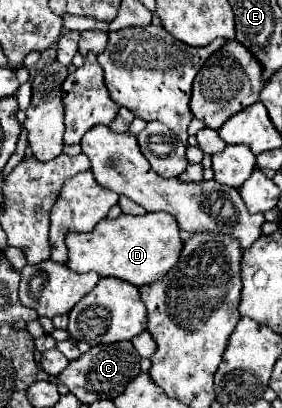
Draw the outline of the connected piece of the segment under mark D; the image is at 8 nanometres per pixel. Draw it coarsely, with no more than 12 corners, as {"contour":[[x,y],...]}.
{"contour":[[167,212],[67,236],[71,270],[163,278],[183,240]]}

